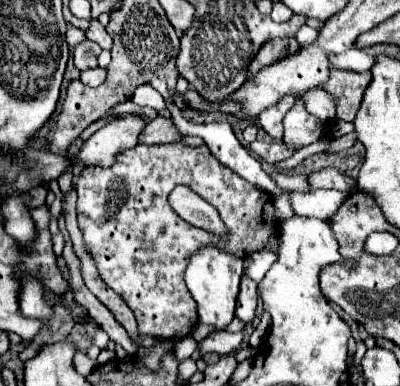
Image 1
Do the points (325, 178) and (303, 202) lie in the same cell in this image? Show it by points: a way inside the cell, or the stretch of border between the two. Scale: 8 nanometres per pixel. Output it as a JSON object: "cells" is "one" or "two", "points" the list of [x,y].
{"cells":"two","points":[[312,190],[322,188],[336,189],[337,191],[342,191],[343,193],[347,194]]}

